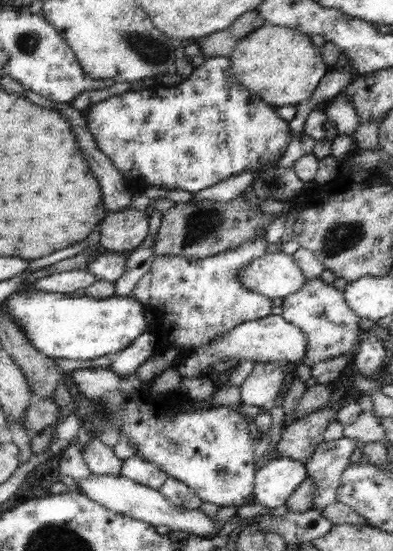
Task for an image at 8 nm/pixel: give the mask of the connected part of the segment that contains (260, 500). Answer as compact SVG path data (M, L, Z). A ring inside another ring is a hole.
M281 456L267 460L255 473L256 504L270 509L286 504L307 476L307 468L302 462Z

